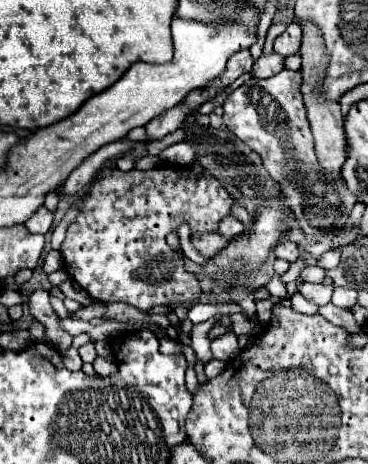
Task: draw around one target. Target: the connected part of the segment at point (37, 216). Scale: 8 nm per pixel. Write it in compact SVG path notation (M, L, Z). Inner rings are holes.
M41 206L41 208L25 222L25 226L29 226L27 230L31 230L31 232L41 232L41 234L45 234L45 232L49 232L51 222L53 222L53 212L47 210L45 206Z

